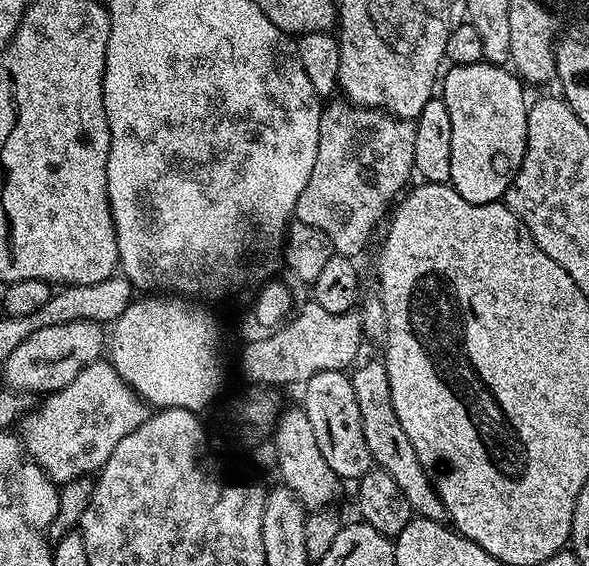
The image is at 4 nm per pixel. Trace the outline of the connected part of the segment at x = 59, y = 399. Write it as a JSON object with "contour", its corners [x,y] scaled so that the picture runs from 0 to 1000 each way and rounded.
{"contour":[[[177,633],[161,636],[153,647],[141,650],[132,668],[119,675],[119,682],[112,682],[102,693],[80,694],[70,707],[75,708],[70,714],[66,708],[32,744],[31,769],[42,800],[53,806],[61,822],[98,859],[168,836],[187,802],[194,802],[194,788],[200,788],[200,781],[207,781],[214,767],[234,760],[234,753],[241,753],[241,746],[248,746],[255,733],[253,716],[207,670],[200,654],[194,654],[190,641]]]}

